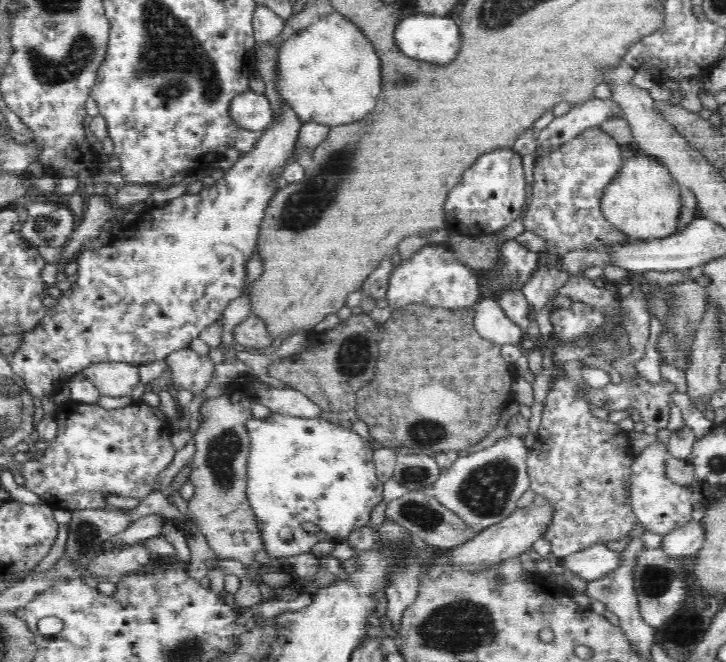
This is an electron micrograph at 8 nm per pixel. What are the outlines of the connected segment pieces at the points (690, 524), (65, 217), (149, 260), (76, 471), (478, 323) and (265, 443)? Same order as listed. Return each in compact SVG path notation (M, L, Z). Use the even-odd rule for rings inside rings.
M691 519L663 536L661 546L672 559L695 554L704 544L704 525L702 521Z
M32 200L27 212L24 223L26 232L22 232L22 237L36 247L62 247L77 223L69 205L63 206L52 201Z
M283 102L282 110L275 116L275 121L262 131L260 138L257 140L255 147L245 154L241 154L238 161L229 168L222 178L215 180L214 184L209 187L203 187L197 194L185 193L173 200L167 201L160 207L146 208L138 218L127 226L126 238L119 240L118 238L111 240L109 245L105 245L98 249L85 249L78 253L74 260L78 264L75 283L70 288L61 292L60 298L56 299L54 306L47 308L47 314L40 320L40 324L34 329L25 331L21 334L22 344L20 348L10 357L10 367L16 377L22 378L22 382L26 385L27 392L32 398L42 398L43 396L53 395L61 386L68 383L69 378L74 374L83 372L88 366L96 365L101 362L126 362L132 366L147 366L149 362L160 362L166 360L170 354L176 353L178 350L190 347L192 340L199 338L200 334L208 325L217 322L228 308L232 299L242 296L244 292L244 284L246 284L246 262L250 258L250 254L254 254L257 248L257 238L259 228L262 224L265 210L272 200L272 196L278 192L278 176L282 175L283 169L288 164L288 158L295 148L299 130L304 122L292 111L292 108Z
M71 398L56 408L54 417L58 425L56 439L46 450L41 450L35 460L21 464L23 485L40 496L43 503L53 510L102 509L107 506L105 498L108 493L144 500L148 494L152 494L158 474L170 466L177 452L172 447L173 429L169 420L156 407L144 402L106 410L98 404L81 403Z
M490 297L478 302L475 307L473 324L478 335L500 346L519 345L527 337L521 326L513 324L506 317L498 300Z
M271 413L267 419L248 418L248 422L244 422L244 428L248 429L248 435L251 441L251 448L249 458L247 460L247 497L254 511L261 537L264 543L264 552L272 559L284 558L284 556L296 556L302 552L311 552L312 546L316 542L332 541L338 543L344 541L347 536L355 528L360 526L369 525L370 512L373 508L380 504L382 500L383 482L379 481L377 477L377 470L374 462L375 445L370 444L361 438L354 430L346 430L343 426L336 423L330 423L326 419L318 416L318 418L300 418L296 416L288 416L287 414ZM310 522L320 528L316 534L306 533L302 530L302 526Z

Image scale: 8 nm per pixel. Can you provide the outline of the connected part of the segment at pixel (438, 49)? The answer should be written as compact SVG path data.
M410 14L396 25L393 37L396 46L406 56L419 61L448 64L457 57L460 48L460 30L458 24L446 16L428 16L428 14Z

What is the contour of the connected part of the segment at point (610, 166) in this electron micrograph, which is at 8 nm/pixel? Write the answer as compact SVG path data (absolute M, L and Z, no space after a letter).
M599 127L584 130L550 154L537 156L533 168L532 198L522 216L525 230L545 238L546 252L554 256L564 256L572 250L590 250L604 244L612 246L630 242L630 237L605 219L599 205L603 190L617 176L623 164L619 143Z

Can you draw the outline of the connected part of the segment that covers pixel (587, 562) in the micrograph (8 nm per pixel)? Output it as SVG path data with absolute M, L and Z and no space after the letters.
M595 544L565 557L565 568L586 581L593 581L612 572L624 560L621 552L608 549L605 544Z

